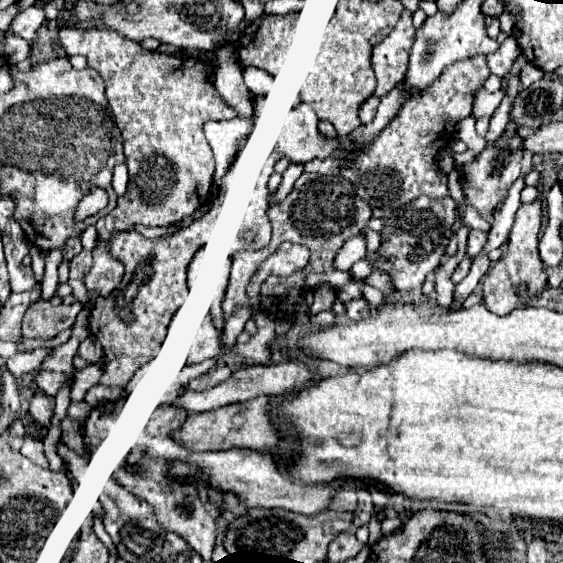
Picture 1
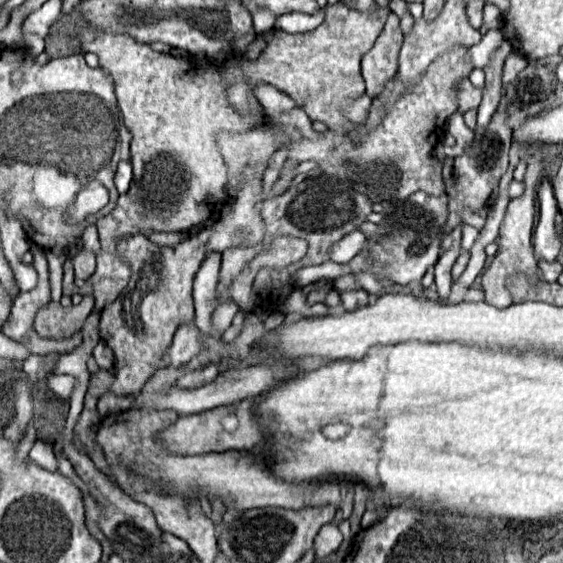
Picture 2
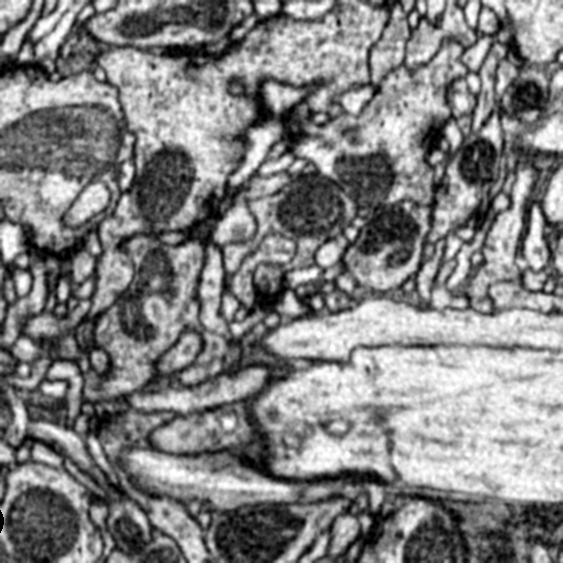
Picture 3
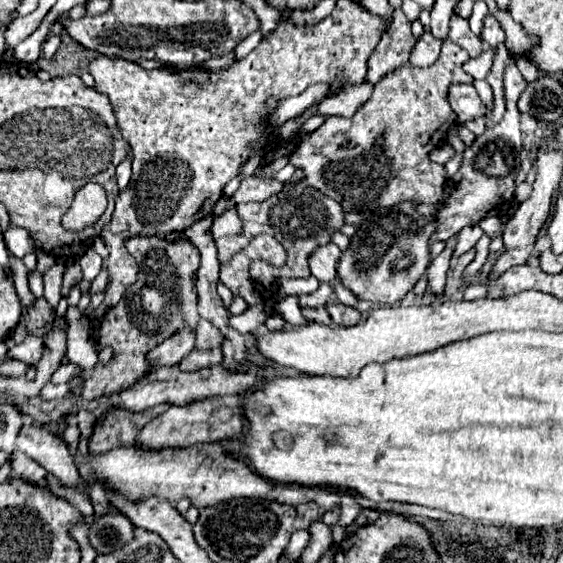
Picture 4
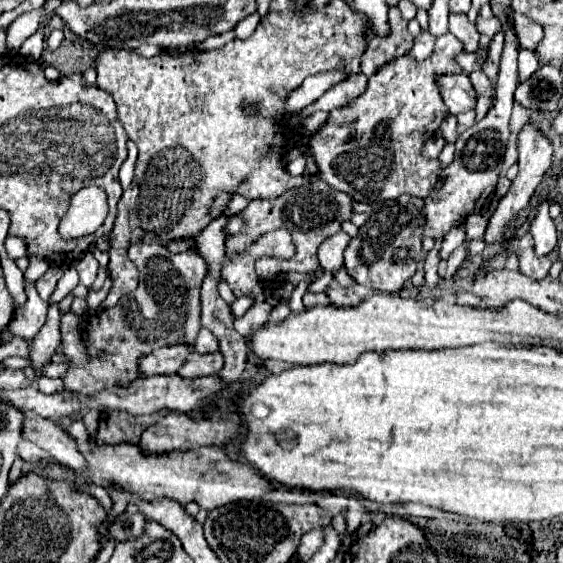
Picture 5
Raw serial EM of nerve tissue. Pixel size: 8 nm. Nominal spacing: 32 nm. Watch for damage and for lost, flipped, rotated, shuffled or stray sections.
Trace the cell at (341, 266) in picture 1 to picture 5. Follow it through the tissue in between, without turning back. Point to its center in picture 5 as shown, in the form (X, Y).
(331, 254)

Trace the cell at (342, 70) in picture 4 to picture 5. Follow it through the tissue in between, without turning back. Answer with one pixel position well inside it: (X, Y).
(202, 121)

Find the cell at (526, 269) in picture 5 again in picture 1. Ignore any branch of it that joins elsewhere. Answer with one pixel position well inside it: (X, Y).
(556, 274)

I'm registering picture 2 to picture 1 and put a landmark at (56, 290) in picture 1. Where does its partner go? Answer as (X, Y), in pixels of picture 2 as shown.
(64, 289)

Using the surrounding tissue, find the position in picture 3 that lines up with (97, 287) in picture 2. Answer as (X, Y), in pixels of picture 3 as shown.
(94, 289)

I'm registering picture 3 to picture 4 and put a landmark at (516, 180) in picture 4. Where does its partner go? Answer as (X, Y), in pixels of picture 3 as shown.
(492, 189)

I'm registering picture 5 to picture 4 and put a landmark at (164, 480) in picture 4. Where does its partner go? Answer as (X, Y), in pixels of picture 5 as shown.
(175, 479)

